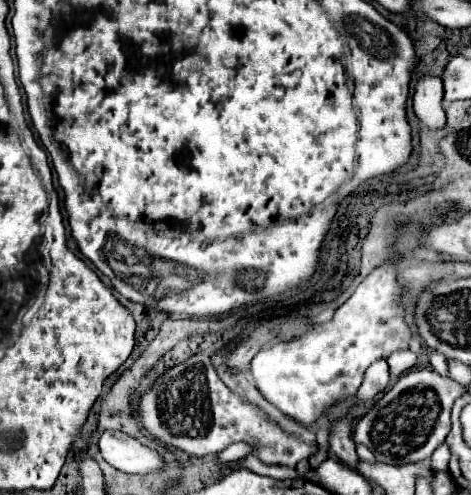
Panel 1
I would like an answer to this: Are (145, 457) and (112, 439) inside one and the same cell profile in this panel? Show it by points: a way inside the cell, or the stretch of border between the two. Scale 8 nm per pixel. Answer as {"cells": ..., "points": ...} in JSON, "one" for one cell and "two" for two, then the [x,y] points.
{"cells":"one","points":[[128,452]]}

